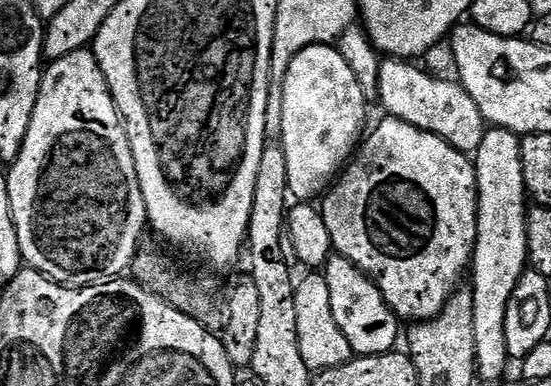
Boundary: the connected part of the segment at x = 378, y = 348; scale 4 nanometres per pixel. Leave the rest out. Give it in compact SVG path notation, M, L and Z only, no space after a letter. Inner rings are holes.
M337 253L331 254L326 260L324 274L328 281L328 294L332 300L332 317L336 317L340 333L348 337L355 356L383 355L395 350L399 346L400 320L388 305L388 301L384 301L374 280L364 274L355 263Z

